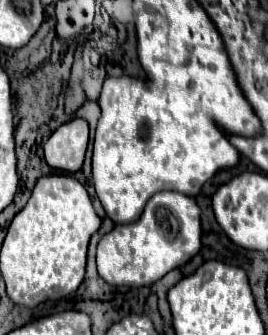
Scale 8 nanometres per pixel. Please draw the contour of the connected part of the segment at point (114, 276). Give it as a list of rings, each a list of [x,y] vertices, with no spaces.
[[[175,191],[155,193],[137,221],[115,225],[111,233],[103,235],[97,247],[99,275],[111,285],[153,285],[171,269],[185,265],[201,249],[199,215],[201,209],[193,197]]]

